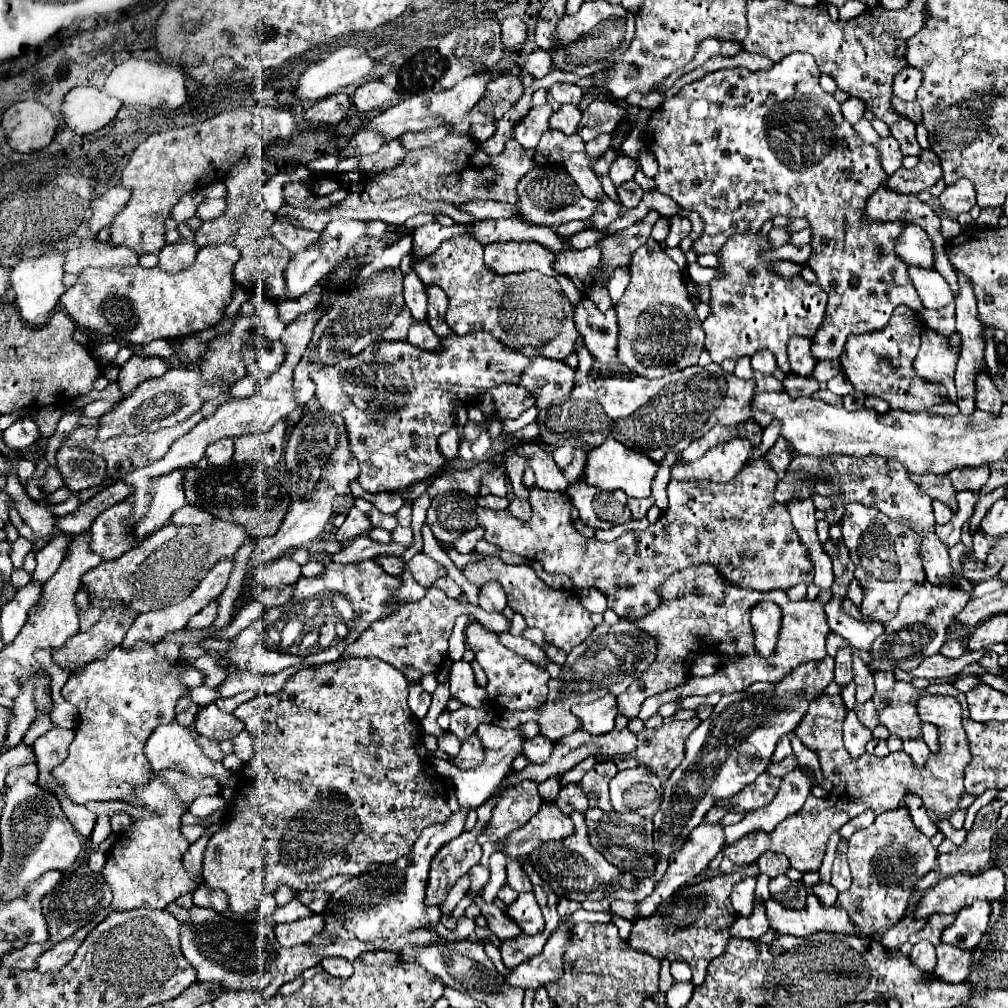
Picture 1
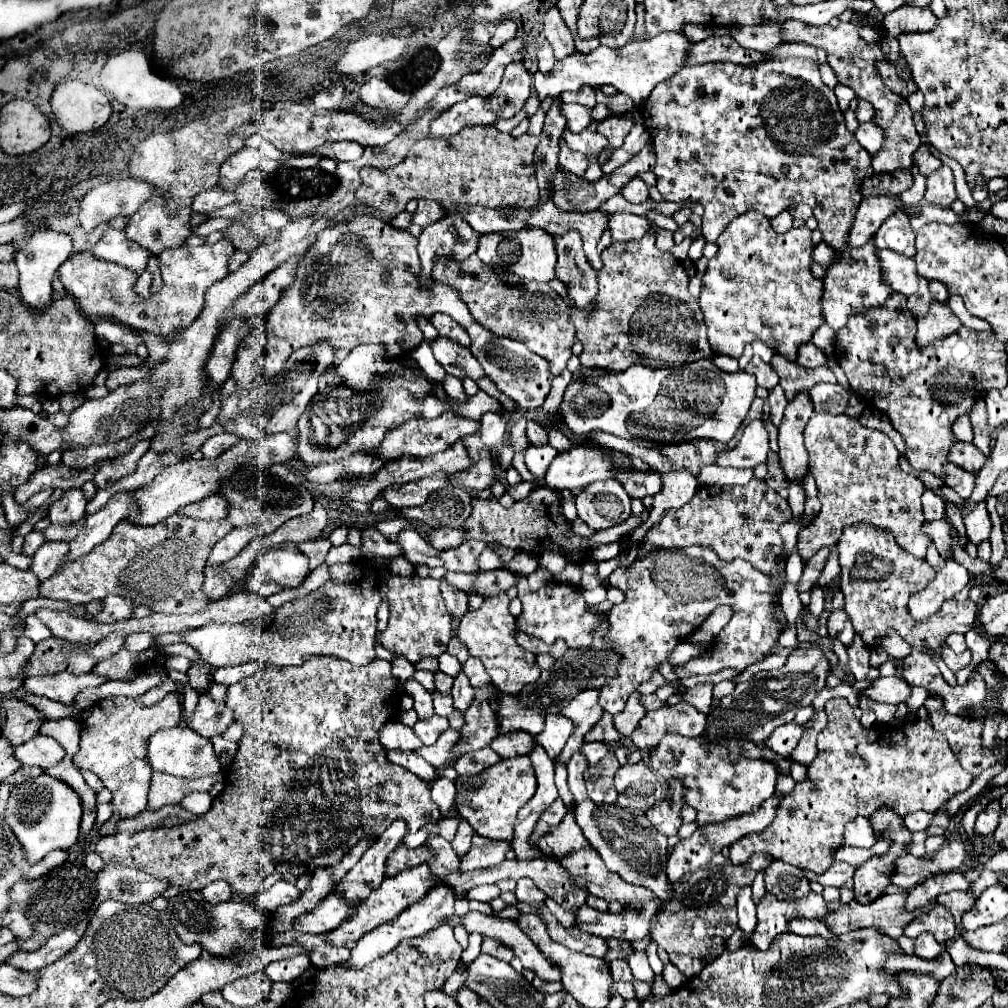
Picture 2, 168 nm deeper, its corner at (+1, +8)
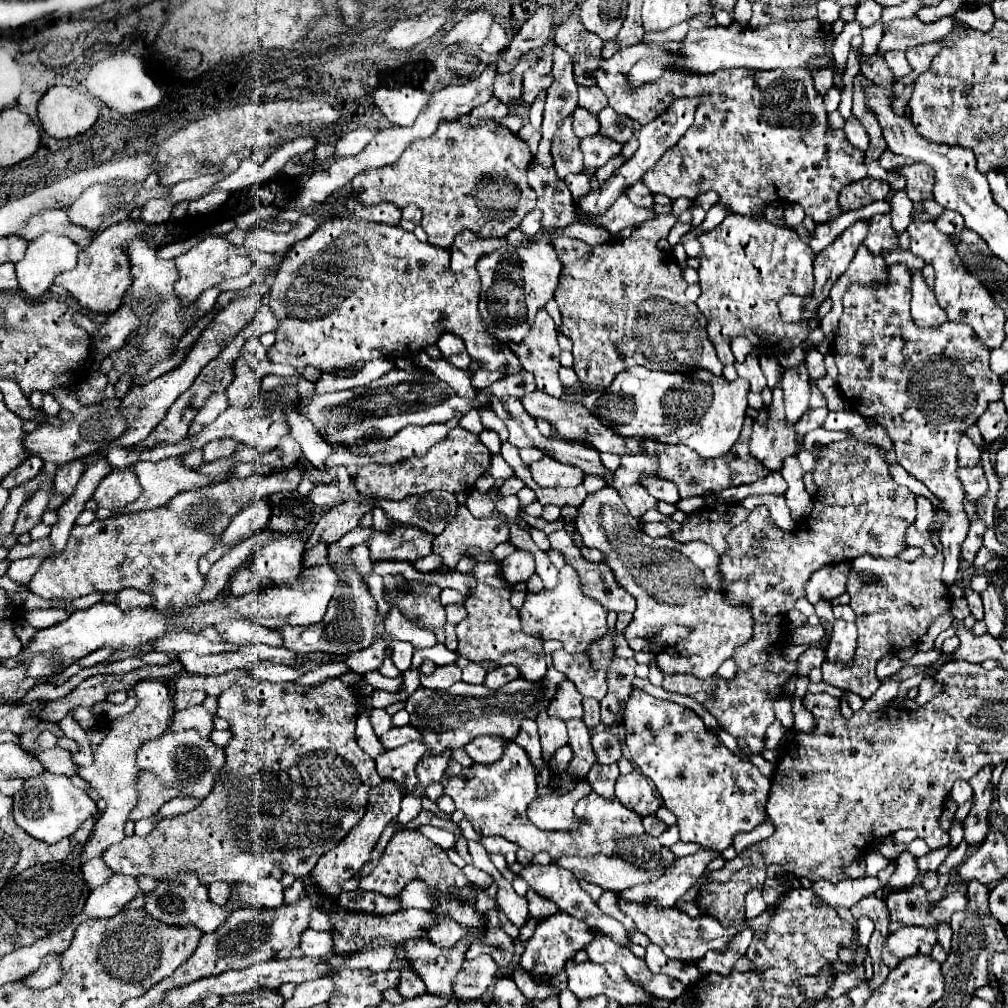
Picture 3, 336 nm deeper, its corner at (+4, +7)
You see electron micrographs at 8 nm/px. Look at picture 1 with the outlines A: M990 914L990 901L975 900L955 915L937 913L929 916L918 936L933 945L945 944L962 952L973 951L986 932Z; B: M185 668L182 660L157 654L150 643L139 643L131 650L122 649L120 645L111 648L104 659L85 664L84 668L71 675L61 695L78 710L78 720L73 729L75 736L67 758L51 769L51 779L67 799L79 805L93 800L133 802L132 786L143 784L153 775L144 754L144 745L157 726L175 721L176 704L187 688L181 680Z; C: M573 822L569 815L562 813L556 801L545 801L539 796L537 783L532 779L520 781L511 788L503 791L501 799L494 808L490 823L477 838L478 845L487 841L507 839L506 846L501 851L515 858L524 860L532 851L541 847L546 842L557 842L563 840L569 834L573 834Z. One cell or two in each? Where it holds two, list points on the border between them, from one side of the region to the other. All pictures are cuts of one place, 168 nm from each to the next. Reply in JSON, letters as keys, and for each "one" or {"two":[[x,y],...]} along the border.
{"A":{"two":[[955,915],[952,921],[941,931],[941,943]]},"B":"one","C":{"two":[[544,800],[536,813],[507,838]]}}

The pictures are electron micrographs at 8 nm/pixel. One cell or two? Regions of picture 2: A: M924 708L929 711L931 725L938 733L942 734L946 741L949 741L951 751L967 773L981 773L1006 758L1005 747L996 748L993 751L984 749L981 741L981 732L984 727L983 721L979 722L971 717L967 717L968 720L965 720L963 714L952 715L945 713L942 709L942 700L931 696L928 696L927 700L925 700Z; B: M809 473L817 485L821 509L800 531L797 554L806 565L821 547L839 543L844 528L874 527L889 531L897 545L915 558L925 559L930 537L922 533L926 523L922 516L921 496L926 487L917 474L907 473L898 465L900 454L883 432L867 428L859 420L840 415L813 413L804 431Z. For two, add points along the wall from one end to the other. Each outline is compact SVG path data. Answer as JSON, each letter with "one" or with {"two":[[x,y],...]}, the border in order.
{"A":"one","B":"one"}

